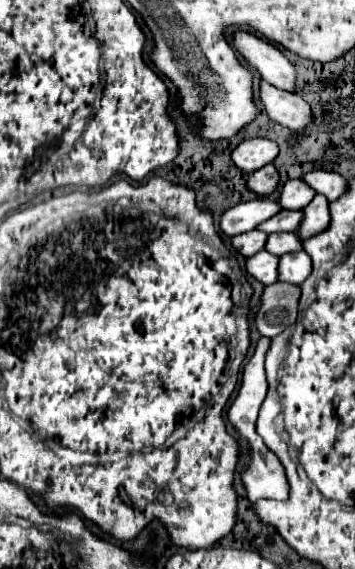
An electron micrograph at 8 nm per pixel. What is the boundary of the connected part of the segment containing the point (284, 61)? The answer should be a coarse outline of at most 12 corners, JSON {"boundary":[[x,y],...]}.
{"boundary":[[248,32],[232,44],[268,84],[296,92],[296,68]]}

